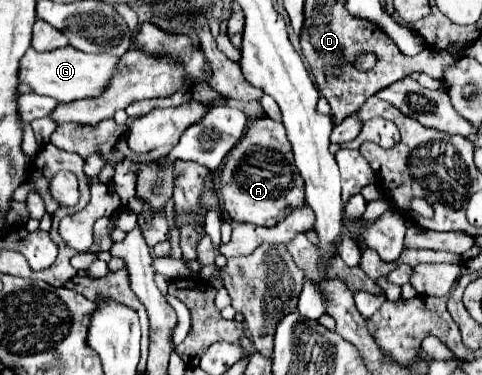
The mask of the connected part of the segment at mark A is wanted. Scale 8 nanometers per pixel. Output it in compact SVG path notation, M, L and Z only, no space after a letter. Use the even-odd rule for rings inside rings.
M270 117L252 119L244 137L226 155L218 175L220 193L226 213L234 221L272 227L282 221L294 207L304 203L304 181L294 165L292 145L280 121Z

